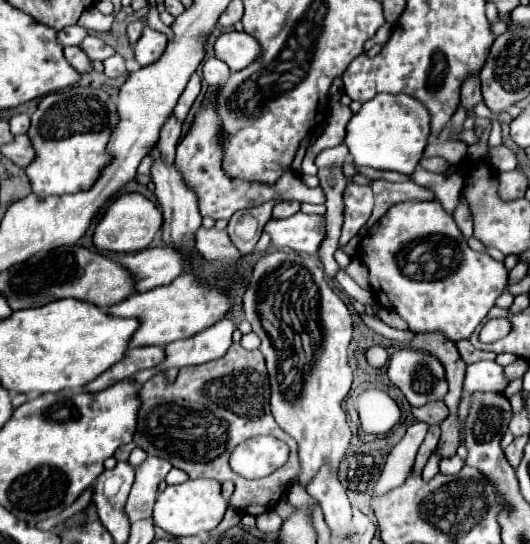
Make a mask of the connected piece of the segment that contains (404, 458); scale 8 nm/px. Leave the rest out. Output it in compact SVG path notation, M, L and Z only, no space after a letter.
M426 423L410 425L406 435L402 437L402 441L390 451L390 455L386 459L386 465L382 469L382 475L380 475L380 479L374 487L376 497L396 489L398 485L402 485L404 479L408 479L408 475L412 471L412 465L414 465L416 451L418 451L420 443L424 441L426 429L428 429Z

